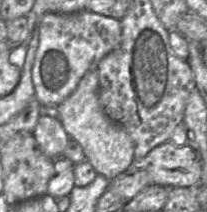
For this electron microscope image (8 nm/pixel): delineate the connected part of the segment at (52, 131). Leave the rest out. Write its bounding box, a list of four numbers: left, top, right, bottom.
[33,116,70,159]

